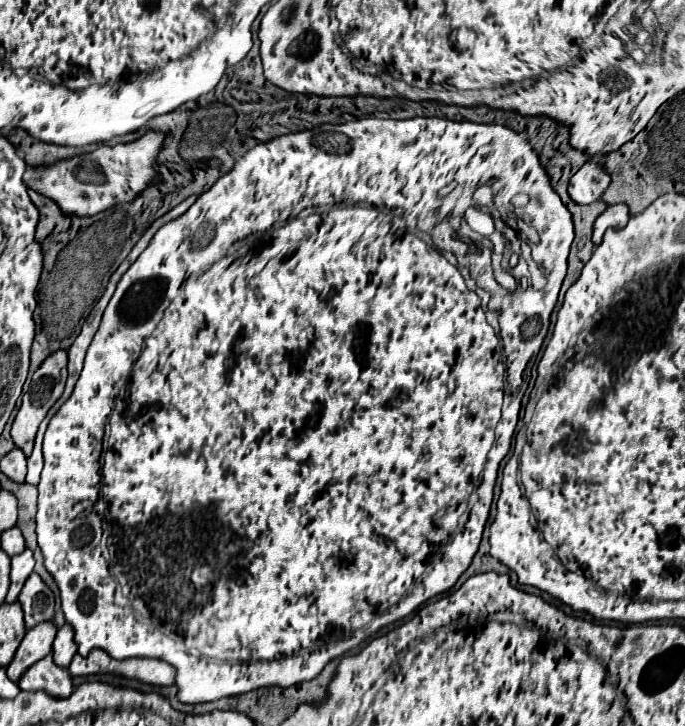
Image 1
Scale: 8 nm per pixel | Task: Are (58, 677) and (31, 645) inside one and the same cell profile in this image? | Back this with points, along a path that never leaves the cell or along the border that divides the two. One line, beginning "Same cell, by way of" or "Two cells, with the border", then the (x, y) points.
Two cells, with the border (18, 684), (31, 665), (40, 661), (43, 657), (52, 654)

